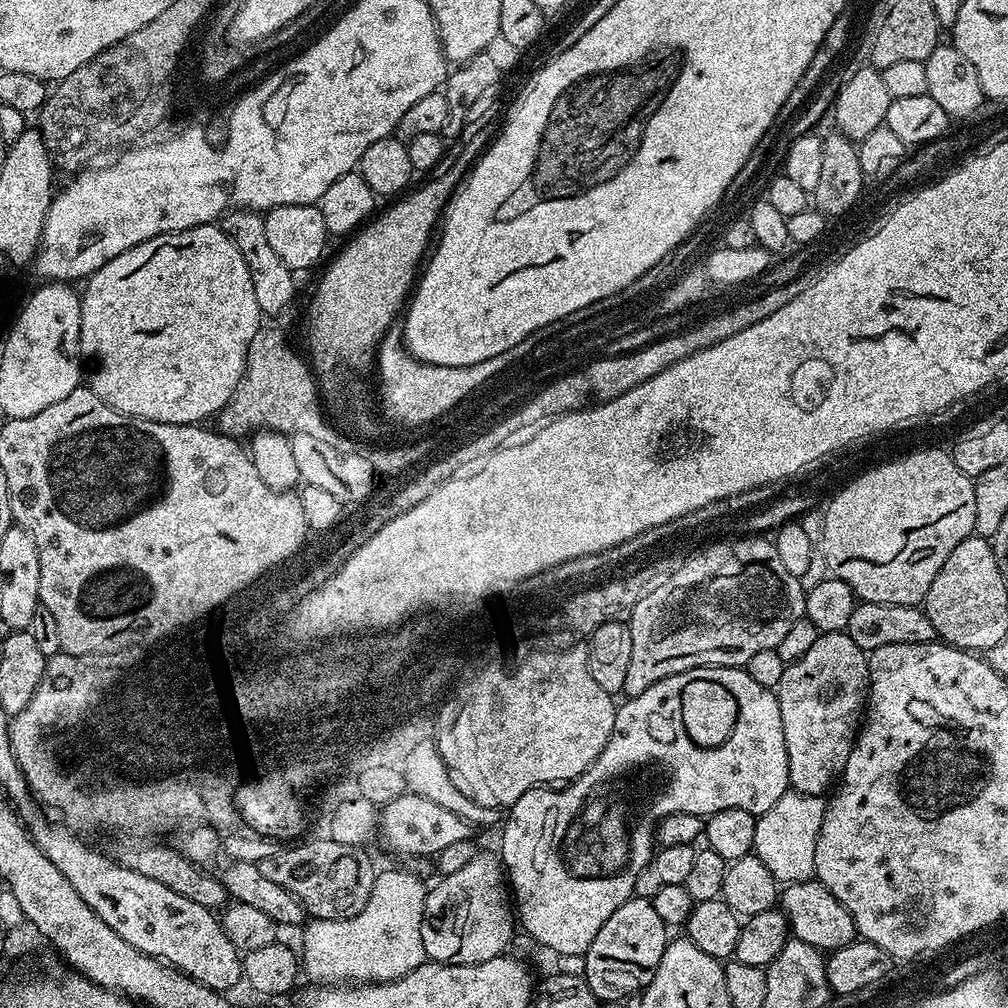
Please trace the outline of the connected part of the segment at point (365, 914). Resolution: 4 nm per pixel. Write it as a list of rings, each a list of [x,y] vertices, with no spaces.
[[[388,868],[377,871],[374,890],[370,890],[370,902],[362,906],[354,918],[345,920],[309,919],[303,925],[304,952],[302,948],[302,972],[317,985],[326,984],[380,984],[384,980],[397,980],[419,964],[425,963],[422,946],[422,922],[424,921],[424,898],[426,884],[404,868]]]

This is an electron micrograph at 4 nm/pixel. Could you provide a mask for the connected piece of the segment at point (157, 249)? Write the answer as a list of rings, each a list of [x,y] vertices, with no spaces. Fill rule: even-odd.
[[[203,224],[194,226],[190,230],[155,236],[146,242],[138,242],[138,246],[130,246],[130,250],[118,254],[118,258],[110,258],[110,262],[106,262],[106,266],[102,266],[95,274],[89,276],[83,285],[80,309],[82,310],[80,355],[86,361],[87,367],[88,364],[92,367],[92,373],[89,376],[87,373],[86,376],[92,392],[98,394],[98,398],[102,398],[106,406],[122,414],[163,424],[200,424],[207,421],[204,420],[207,416],[215,417],[220,409],[227,406],[244,373],[250,342],[262,323],[258,294],[254,294],[254,282],[250,282],[250,270],[246,270],[246,258],[238,254],[238,246],[234,246],[234,242],[230,242],[223,227],[216,224]]]

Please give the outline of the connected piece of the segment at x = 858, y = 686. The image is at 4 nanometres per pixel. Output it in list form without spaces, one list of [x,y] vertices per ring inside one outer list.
[[[847,631],[823,633],[802,658],[785,667],[775,694],[782,710],[782,734],[786,734],[789,785],[802,794],[824,796],[844,773],[846,758],[850,758],[850,750],[856,744],[868,694],[868,656],[854,646]]]

